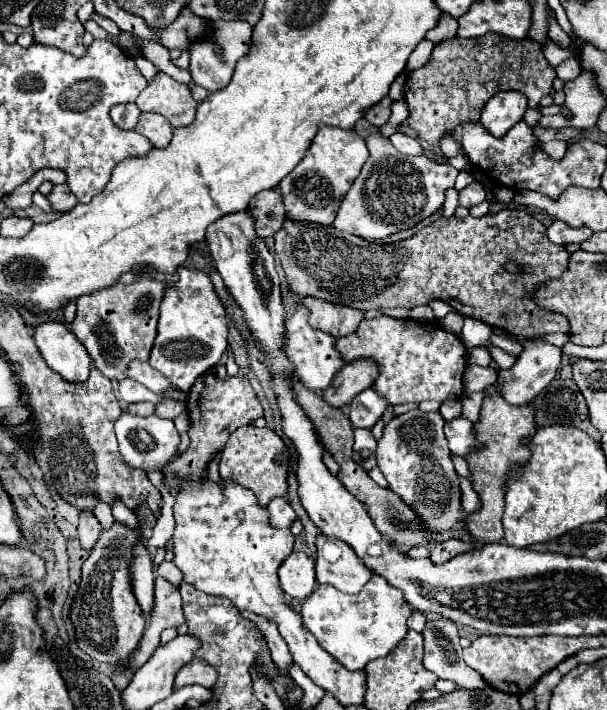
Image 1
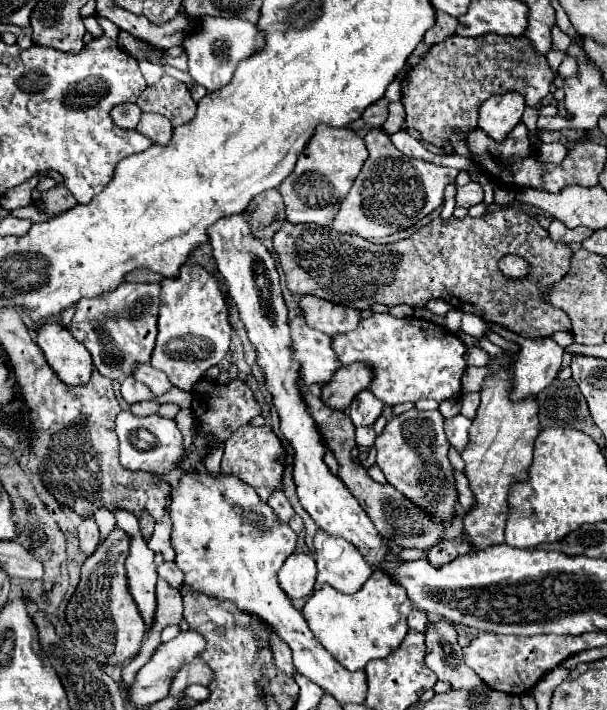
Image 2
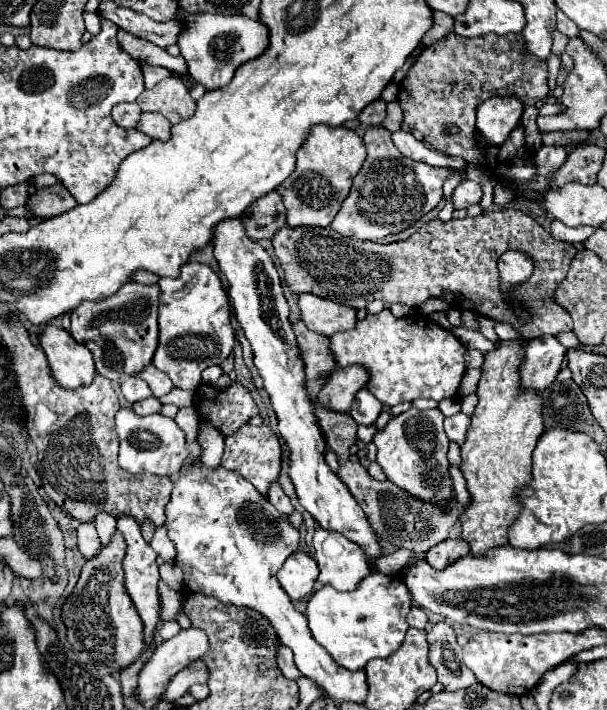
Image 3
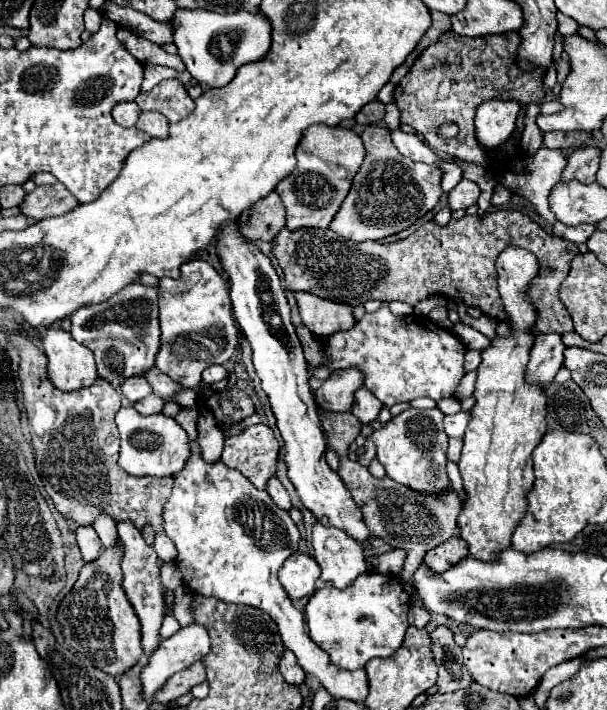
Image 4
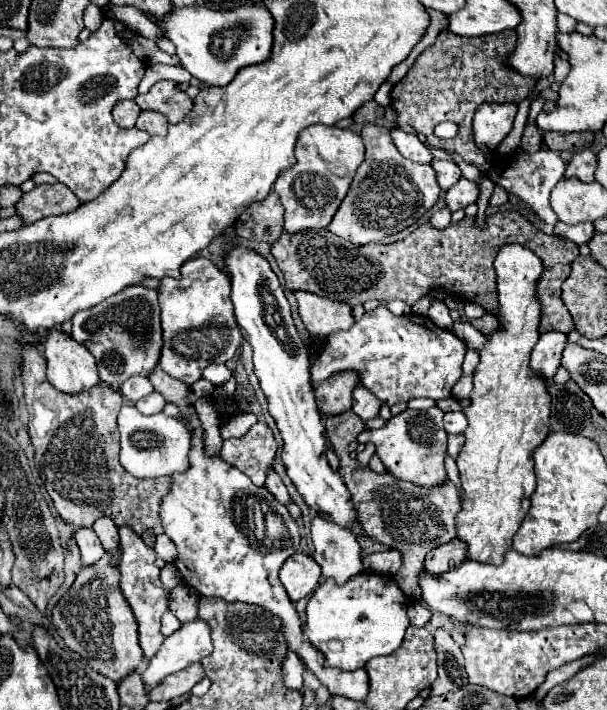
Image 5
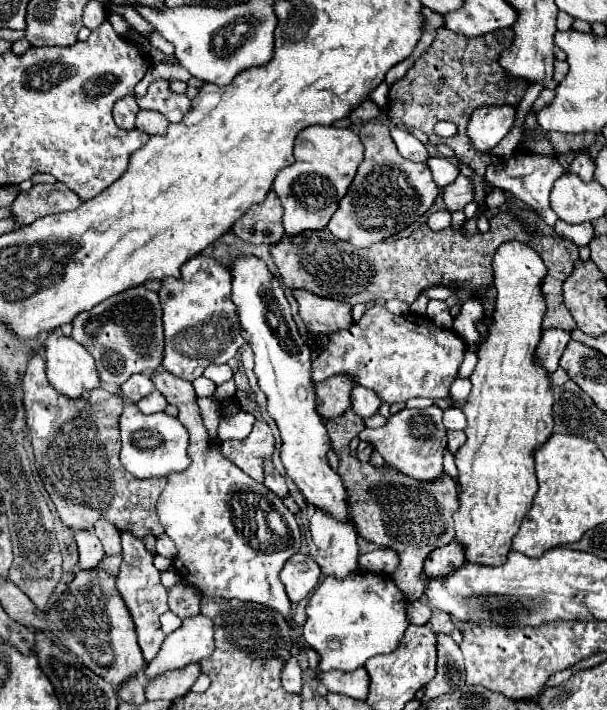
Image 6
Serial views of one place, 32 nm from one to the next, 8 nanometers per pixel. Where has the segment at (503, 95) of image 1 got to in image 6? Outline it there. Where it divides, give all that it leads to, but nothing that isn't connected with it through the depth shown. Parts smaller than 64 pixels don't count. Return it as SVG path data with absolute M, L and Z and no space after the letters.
M484 106L476 108L468 124L468 136L480 152L490 152L512 128L516 106Z

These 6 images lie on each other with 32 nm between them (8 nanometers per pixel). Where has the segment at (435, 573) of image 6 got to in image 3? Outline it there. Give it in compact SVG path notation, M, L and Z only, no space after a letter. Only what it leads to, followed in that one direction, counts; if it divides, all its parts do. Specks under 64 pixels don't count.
M454 538L454 540L444 540L444 542L436 544L434 548L430 548L426 552L426 560L428 560L428 564L432 564L432 568L442 570L466 554L470 554L468 542L462 538Z

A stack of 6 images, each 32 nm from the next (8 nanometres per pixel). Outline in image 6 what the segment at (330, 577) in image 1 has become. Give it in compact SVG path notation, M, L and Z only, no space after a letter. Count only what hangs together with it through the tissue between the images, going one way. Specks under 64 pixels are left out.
M316 508L310 516L310 534L318 546L316 562L324 576L344 580L344 576L360 570L356 530L350 522L338 522L330 514Z

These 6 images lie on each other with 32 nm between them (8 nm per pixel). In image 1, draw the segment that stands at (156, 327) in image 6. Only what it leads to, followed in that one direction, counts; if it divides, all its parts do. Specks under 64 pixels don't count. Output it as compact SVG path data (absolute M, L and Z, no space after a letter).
M140 272L132 284L114 284L104 292L80 296L76 300L78 314L72 322L74 336L86 346L94 366L108 378L124 378L130 360L148 360L158 322L158 308L166 292L166 284L154 280L150 274Z

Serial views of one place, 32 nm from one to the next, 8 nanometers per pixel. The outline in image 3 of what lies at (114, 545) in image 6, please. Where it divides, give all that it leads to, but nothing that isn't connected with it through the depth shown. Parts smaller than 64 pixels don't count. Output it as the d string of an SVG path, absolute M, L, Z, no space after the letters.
M102 510L102 512L96 514L94 524L96 524L96 528L98 528L98 534L100 534L102 544L106 544L106 542L110 540L110 536L114 534L114 530L116 530L116 518L114 518L112 514L108 514L108 512Z

